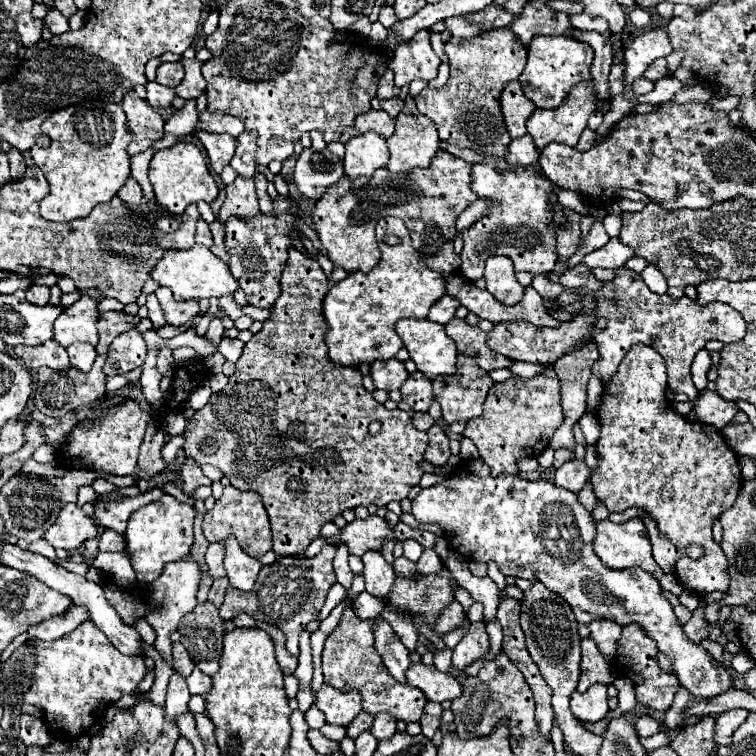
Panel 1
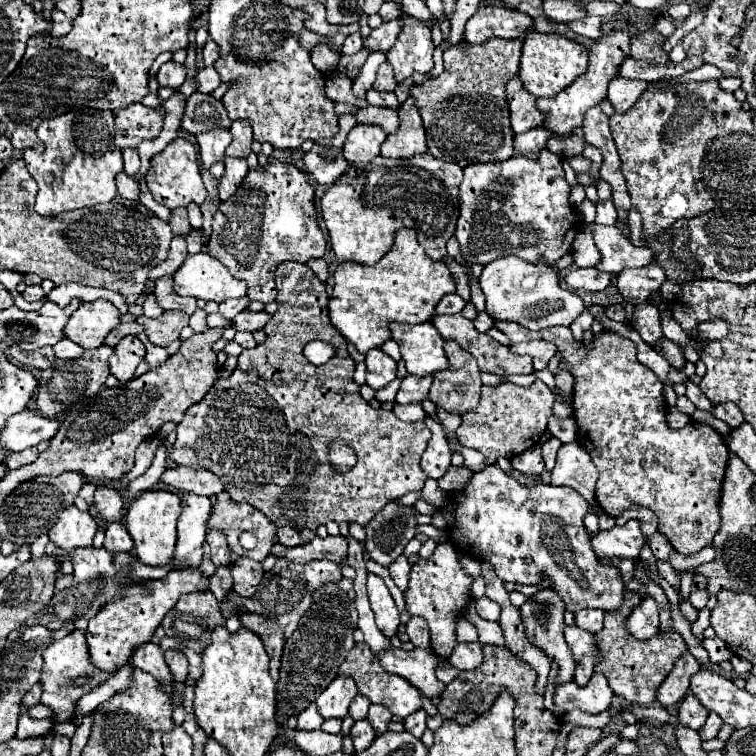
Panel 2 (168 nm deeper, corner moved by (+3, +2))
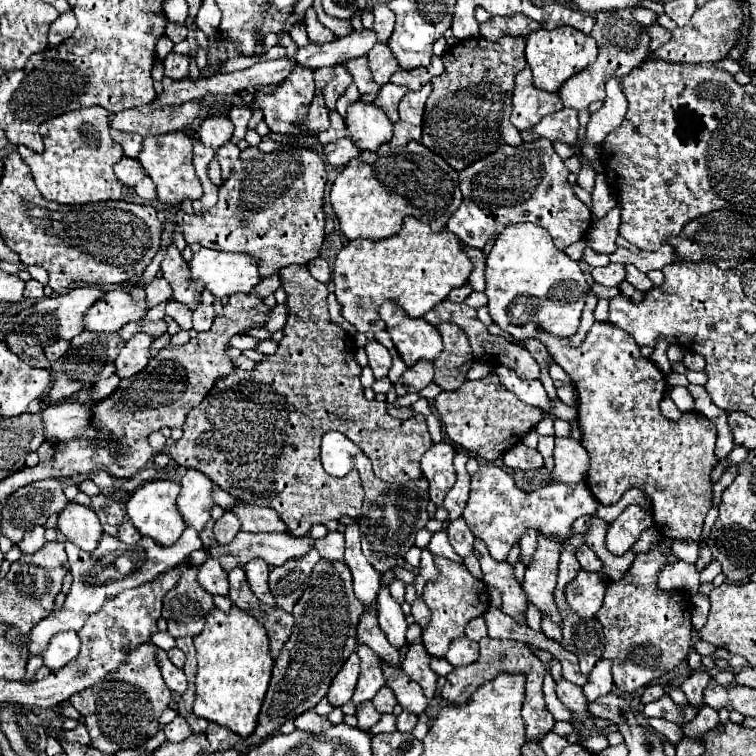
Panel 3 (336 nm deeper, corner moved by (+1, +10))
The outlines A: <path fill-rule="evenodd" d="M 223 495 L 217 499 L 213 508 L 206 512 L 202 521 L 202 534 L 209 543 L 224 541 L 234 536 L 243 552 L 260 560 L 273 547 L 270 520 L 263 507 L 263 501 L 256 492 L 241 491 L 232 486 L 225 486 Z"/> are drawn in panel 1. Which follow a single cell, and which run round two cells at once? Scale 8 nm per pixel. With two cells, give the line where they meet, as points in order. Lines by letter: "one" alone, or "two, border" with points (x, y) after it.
A: one

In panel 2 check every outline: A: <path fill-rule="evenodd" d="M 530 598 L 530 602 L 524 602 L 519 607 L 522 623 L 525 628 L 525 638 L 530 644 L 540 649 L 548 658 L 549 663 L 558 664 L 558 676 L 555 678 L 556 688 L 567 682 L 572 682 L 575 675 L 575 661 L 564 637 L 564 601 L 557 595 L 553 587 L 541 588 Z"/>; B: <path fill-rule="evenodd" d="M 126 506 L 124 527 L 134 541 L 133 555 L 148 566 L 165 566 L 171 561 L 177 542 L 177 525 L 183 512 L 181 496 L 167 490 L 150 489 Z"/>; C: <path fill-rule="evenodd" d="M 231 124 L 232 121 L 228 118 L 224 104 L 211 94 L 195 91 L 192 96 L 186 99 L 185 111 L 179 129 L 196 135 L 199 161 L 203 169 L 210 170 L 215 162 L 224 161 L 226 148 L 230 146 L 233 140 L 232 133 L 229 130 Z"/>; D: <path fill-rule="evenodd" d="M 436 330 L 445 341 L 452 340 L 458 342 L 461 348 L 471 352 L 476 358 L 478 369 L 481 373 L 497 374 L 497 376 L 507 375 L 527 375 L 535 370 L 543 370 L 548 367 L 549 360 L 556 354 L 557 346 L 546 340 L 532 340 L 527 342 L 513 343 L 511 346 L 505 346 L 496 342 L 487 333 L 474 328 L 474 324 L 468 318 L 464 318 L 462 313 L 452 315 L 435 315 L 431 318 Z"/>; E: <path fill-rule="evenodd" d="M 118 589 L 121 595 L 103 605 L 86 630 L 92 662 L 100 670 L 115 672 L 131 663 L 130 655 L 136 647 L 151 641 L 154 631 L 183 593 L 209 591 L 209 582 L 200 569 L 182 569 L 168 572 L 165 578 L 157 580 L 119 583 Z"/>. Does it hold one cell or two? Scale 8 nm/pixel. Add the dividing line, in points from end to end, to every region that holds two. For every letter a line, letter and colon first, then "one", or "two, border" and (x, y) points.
A: one
B: one
C: two, border (228, 129), (211, 129), (195, 134)
D: two, border (509, 346), (518, 354), (526, 354), (531, 360), (533, 368)
E: one

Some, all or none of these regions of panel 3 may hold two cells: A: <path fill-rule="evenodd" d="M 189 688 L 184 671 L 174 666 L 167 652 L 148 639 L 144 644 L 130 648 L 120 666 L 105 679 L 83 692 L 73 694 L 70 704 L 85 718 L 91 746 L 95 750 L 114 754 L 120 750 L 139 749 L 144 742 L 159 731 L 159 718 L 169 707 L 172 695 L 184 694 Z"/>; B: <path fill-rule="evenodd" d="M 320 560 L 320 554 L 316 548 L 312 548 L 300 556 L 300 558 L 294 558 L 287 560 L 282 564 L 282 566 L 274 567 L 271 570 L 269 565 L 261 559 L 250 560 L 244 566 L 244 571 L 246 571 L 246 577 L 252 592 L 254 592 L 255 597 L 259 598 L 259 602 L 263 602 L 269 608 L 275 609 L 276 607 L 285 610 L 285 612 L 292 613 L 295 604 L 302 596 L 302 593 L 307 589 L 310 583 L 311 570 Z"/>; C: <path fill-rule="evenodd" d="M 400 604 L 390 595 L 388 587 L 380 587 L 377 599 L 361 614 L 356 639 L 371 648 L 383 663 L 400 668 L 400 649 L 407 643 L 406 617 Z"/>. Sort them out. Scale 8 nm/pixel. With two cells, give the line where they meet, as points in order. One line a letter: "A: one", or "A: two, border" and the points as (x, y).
A: two, border (159, 649), (156, 652), (156, 659), (160, 675), (172, 694)
B: two, border (270, 572), (268, 574), (268, 589), (277, 606)
C: two, border (376, 600), (376, 619), (379, 628), (385, 639), (398, 651)

